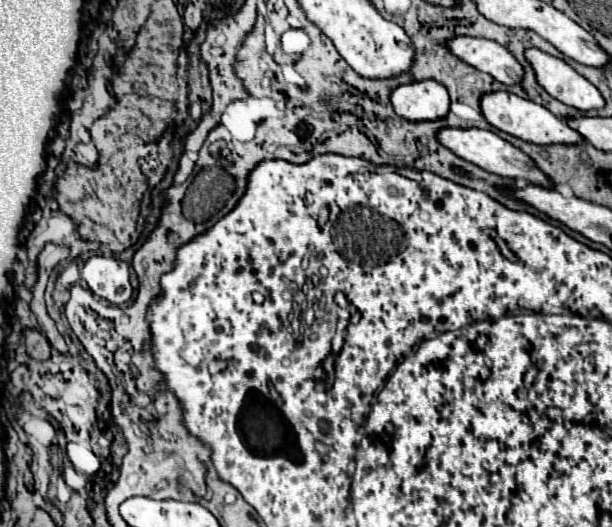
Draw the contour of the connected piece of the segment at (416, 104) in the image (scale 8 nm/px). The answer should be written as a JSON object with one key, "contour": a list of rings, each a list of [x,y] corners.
{"contour":[[[414,81],[398,85],[390,93],[394,111],[408,121],[438,119],[448,113],[450,97],[438,81]]]}

